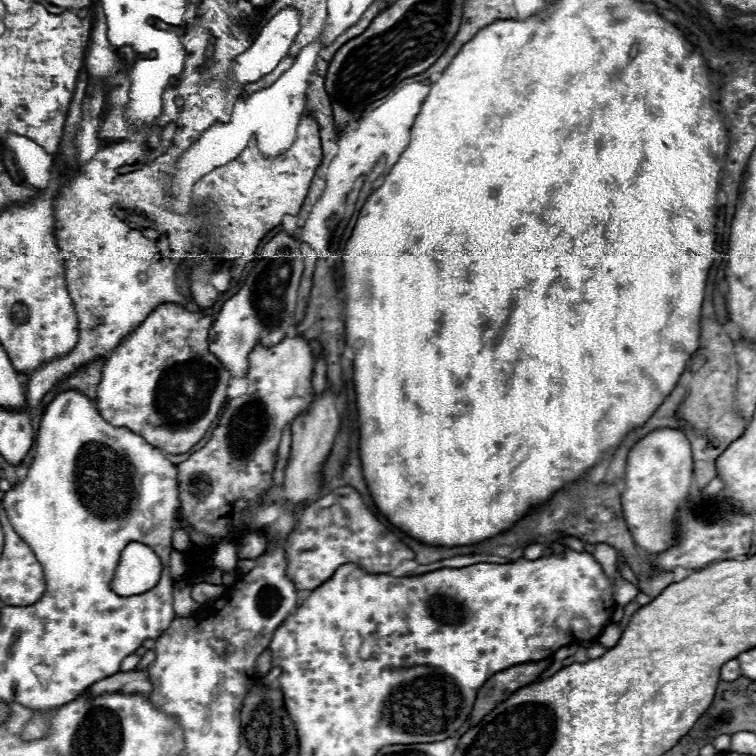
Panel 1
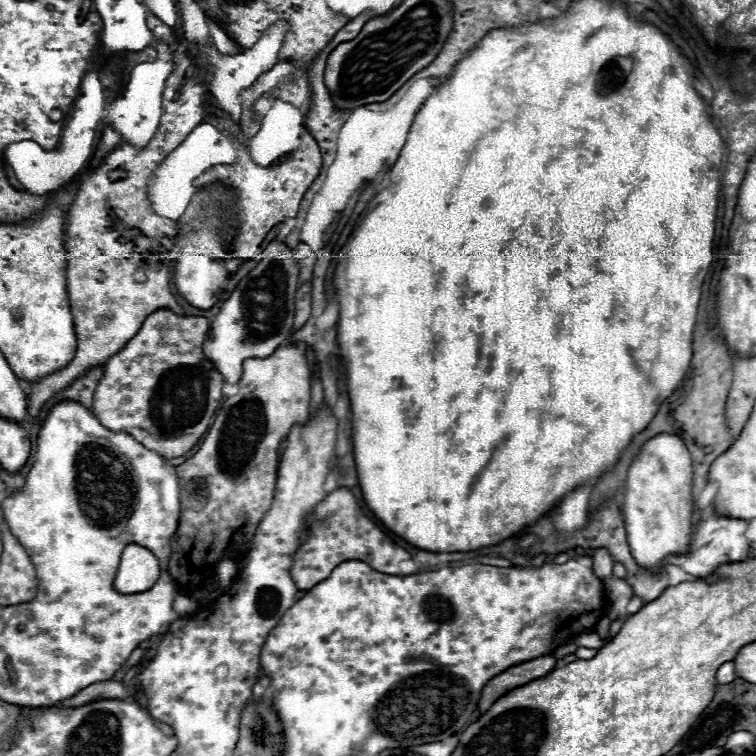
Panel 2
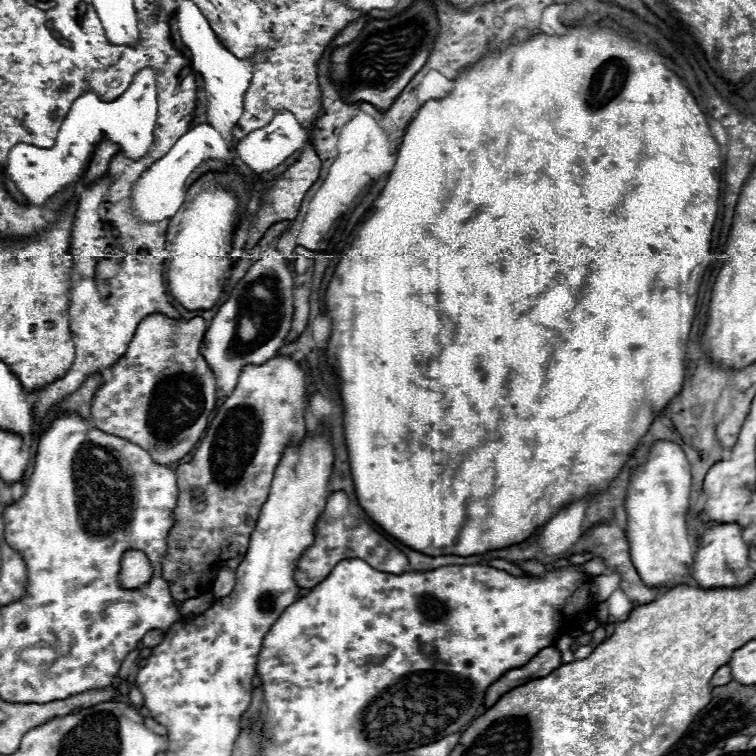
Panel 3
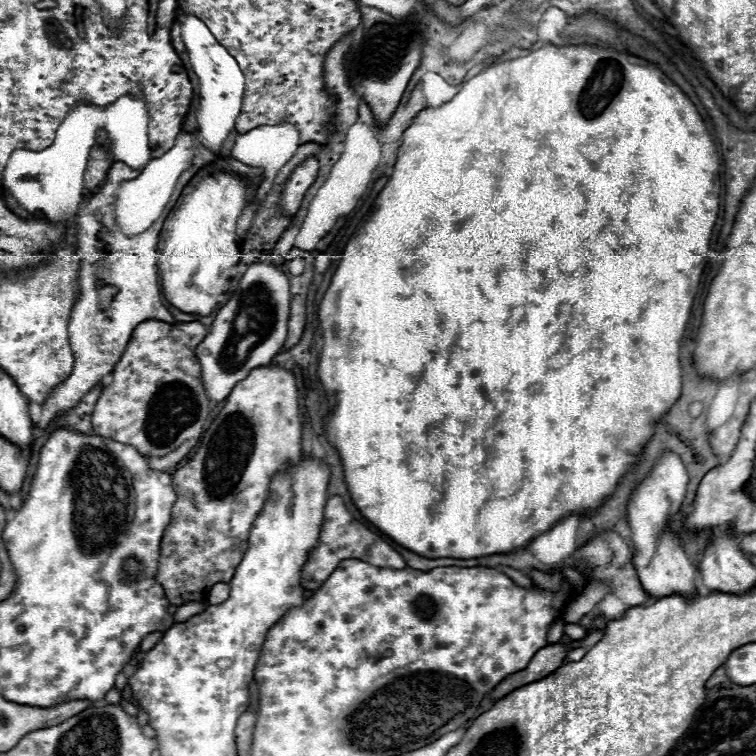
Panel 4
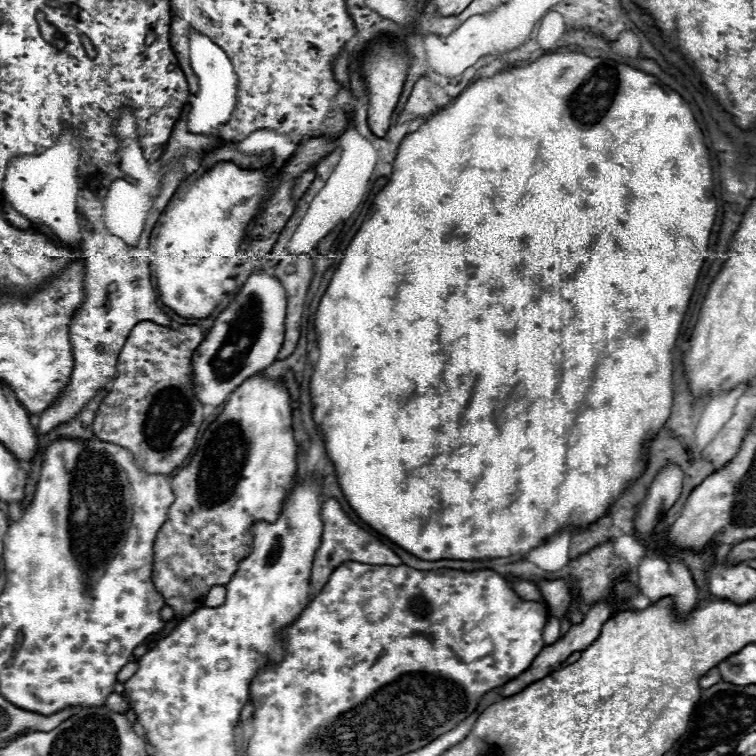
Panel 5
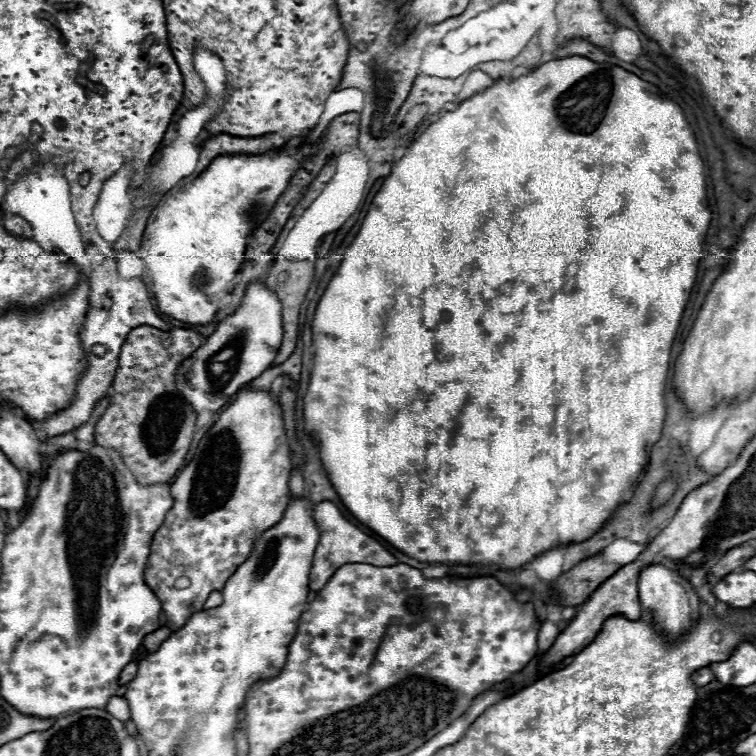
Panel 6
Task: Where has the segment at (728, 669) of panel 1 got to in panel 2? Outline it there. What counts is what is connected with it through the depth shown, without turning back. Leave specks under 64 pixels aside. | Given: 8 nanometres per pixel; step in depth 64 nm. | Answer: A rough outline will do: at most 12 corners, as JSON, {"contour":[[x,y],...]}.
{"contour":[[734,662],[722,664],[716,672],[718,684],[736,678]]}

